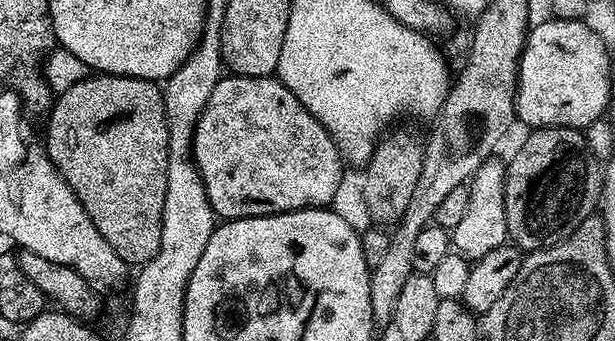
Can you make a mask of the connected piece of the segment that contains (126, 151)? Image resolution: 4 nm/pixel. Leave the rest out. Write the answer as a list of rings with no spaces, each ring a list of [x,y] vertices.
[[[88,74],[84,79],[75,82],[74,86],[59,93],[55,97],[54,103],[47,113],[48,119],[48,140],[46,139],[46,151],[50,159],[56,164],[56,168],[66,178],[66,182],[78,194],[78,200],[90,214],[90,222],[98,226],[98,234],[114,246],[124,263],[129,266],[139,266],[154,258],[158,254],[158,248],[162,241],[162,214],[166,199],[167,184],[167,120],[163,108],[164,94],[161,85],[154,80],[143,80],[133,76],[105,76],[103,74]]]

